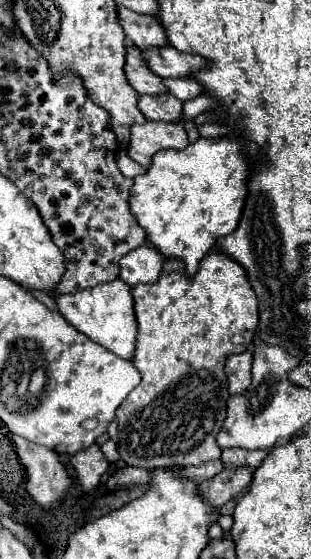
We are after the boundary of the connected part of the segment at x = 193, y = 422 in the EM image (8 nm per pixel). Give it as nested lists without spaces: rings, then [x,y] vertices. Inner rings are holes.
[[[214,249],[200,261],[200,269],[194,277],[188,277],[182,261],[164,261],[160,279],[156,285],[136,285],[132,289],[134,315],[138,321],[136,351],[132,363],[140,371],[140,385],[118,407],[114,421],[108,427],[108,435],[116,439],[122,461],[132,467],[144,467],[148,471],[174,465],[202,465],[220,457],[216,435],[226,417],[228,379],[224,375],[224,359],[230,353],[244,353],[258,329],[258,299],[252,291],[246,271],[222,251]],[[128,445],[140,445],[138,451],[128,451]]]

